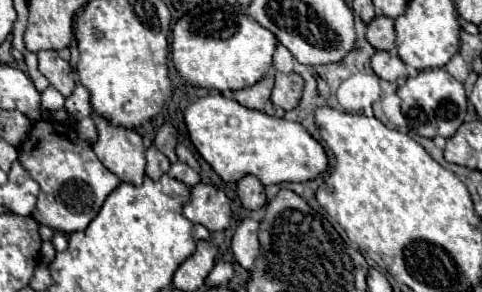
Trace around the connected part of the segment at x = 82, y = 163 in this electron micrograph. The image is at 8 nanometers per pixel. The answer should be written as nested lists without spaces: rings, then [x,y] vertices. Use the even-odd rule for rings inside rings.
[[[50,119],[32,123],[26,141],[18,147],[18,159],[28,175],[40,185],[38,203],[32,211],[34,219],[66,235],[88,227],[106,197],[122,183],[100,163],[88,141],[80,139],[72,127]]]

